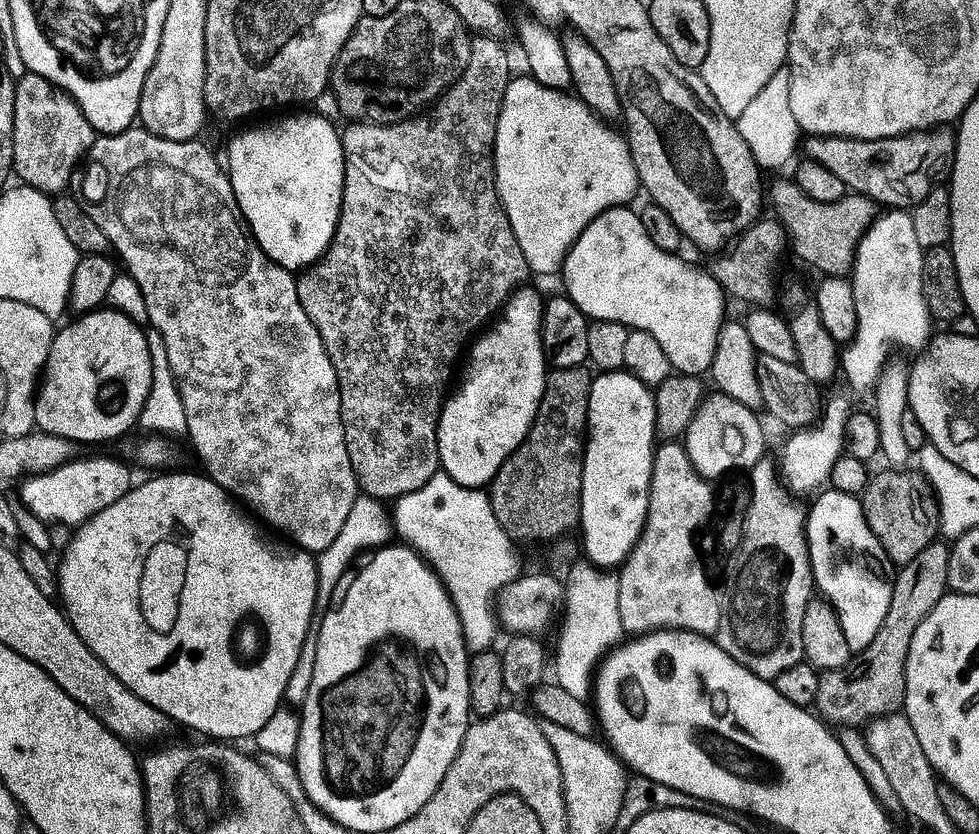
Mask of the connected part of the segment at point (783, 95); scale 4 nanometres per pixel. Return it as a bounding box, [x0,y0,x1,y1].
[736,65,802,170]

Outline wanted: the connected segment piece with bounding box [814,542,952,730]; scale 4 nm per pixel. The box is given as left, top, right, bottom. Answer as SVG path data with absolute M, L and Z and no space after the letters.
M937 542L926 546L926 550L922 550L914 562L899 569L900 577L895 577L892 586L890 610L882 630L878 630L878 638L874 638L868 649L859 653L844 669L825 672L820 677L814 708L825 724L836 730L863 729L873 720L897 715L903 709L910 645L914 642L914 634L918 634L918 626L922 626L934 606L938 606L938 602L949 595L948 571L951 557L949 545Z

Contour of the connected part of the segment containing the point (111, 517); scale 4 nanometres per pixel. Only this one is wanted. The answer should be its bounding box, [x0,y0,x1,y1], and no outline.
[58,472,320,741]

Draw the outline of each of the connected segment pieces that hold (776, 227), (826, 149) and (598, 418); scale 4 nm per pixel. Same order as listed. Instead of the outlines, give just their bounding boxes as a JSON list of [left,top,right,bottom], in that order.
[[710,218,790,309],[802,126,956,210],[579,370,657,570]]

